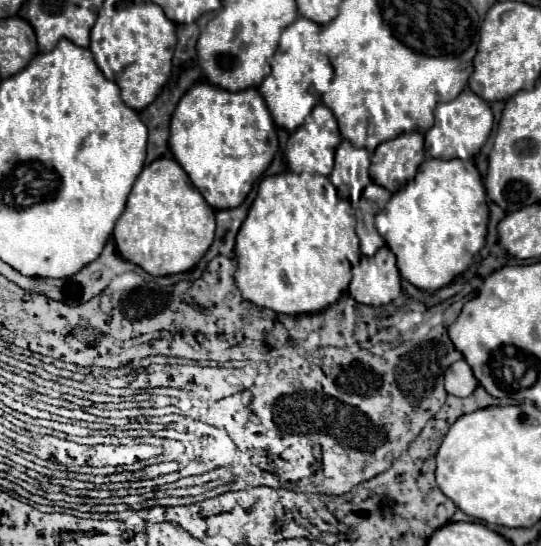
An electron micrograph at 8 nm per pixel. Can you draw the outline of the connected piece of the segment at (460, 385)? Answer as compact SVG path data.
M466 360L454 362L454 366L450 366L450 370L446 370L444 380L446 380L446 392L452 396L460 396L460 398L470 396L478 386L478 380L474 378Z

